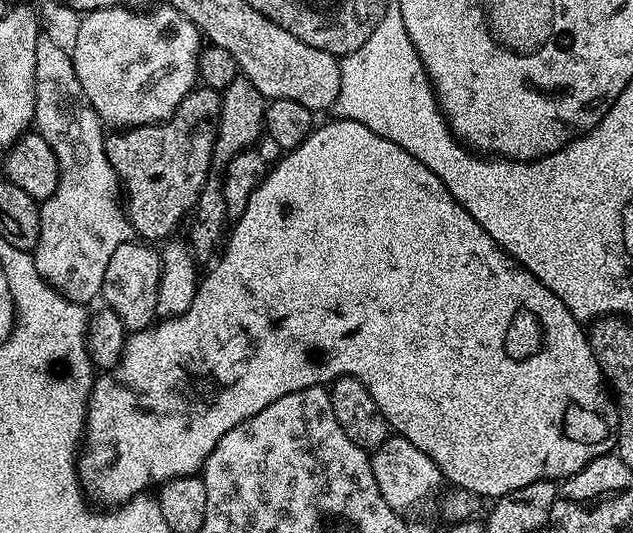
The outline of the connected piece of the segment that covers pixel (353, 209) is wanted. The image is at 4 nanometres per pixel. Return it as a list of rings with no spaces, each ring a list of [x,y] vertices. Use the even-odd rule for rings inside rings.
[[[335,117],[332,120],[332,123],[323,123],[320,127],[318,124],[312,130],[311,135],[305,137],[305,141],[301,141],[301,145],[297,145],[293,150],[286,152],[282,156],[284,159],[279,159],[276,163],[273,163],[262,181],[257,184],[255,191],[249,197],[247,208],[234,220],[235,228],[232,229],[231,236],[229,236],[230,231],[226,236],[227,248],[224,249],[219,264],[207,276],[204,274],[198,280],[196,295],[193,297],[188,311],[183,315],[171,318],[160,318],[158,322],[146,327],[144,331],[130,332],[126,336],[122,353],[115,360],[114,367],[104,370],[96,378],[95,383],[91,386],[91,396],[87,399],[87,422],[83,424],[81,450],[77,455],[79,486],[83,488],[86,498],[92,504],[102,505],[107,509],[117,507],[120,503],[127,503],[135,495],[144,494],[150,483],[162,485],[168,483],[170,479],[202,472],[203,463],[209,457],[209,453],[213,453],[213,445],[217,445],[217,441],[221,441],[221,437],[225,437],[225,433],[229,433],[229,429],[233,429],[237,425],[241,425],[241,421],[261,413],[261,409],[265,409],[265,405],[273,405],[273,401],[277,401],[277,397],[285,397],[289,393],[300,391],[306,387],[327,385],[343,375],[351,375],[357,381],[361,381],[361,385],[365,385],[365,389],[369,389],[373,401],[377,401],[381,413],[387,419],[388,428],[394,434],[403,435],[413,445],[417,445],[417,449],[421,449],[421,453],[425,453],[425,457],[429,457],[435,462],[437,469],[443,474],[444,480],[448,484],[452,483],[452,488],[458,489],[460,492],[467,492],[471,497],[488,495],[488,500],[494,501],[513,489],[521,489],[521,485],[533,485],[533,481],[570,479],[589,461],[593,461],[602,455],[610,455],[616,450],[617,439],[615,434],[617,425],[615,420],[617,415],[613,410],[613,399],[605,386],[603,374],[597,365],[597,357],[591,348],[591,341],[584,324],[575,319],[573,313],[569,313],[569,309],[565,309],[565,305],[561,305],[561,301],[557,301],[557,297],[553,293],[549,293],[549,289],[545,289],[545,285],[541,285],[541,281],[537,281],[537,277],[533,277],[533,273],[526,271],[513,256],[502,251],[497,245],[497,241],[493,241],[493,237],[489,237],[489,233],[485,233],[485,229],[481,229],[481,225],[477,225],[477,221],[473,221],[473,217],[469,217],[469,213],[465,213],[465,209],[461,209],[461,205],[449,193],[449,189],[445,189],[445,185],[441,185],[441,177],[437,177],[437,173],[433,173],[425,164],[417,161],[417,157],[405,153],[405,149],[401,149],[401,145],[373,133],[373,129],[369,129],[352,119]]]

